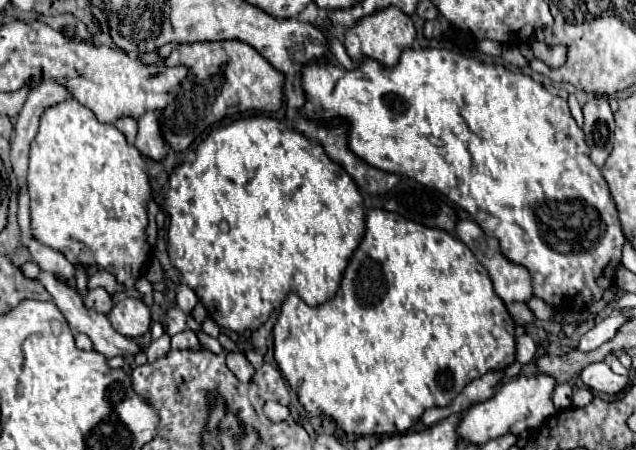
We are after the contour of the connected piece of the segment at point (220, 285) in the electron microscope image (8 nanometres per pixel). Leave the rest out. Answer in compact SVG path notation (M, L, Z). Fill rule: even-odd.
M251 116L241 118L229 126L215 128L207 140L203 140L197 148L197 158L193 162L179 164L171 174L169 180L163 186L163 208L169 214L169 230L167 230L167 250L171 264L181 276L181 282L187 284L201 300L201 304L207 308L207 314L221 326L233 332L245 332L245 330L257 330L267 322L271 312L279 310L285 296L289 292L295 292L305 304L319 306L335 296L339 290L343 272L349 264L349 258L353 256L355 248L359 246L363 234L365 234L365 210L363 210L363 196L359 194L355 182L351 176L343 170L343 166L329 160L329 156L321 148L321 160L319 160L319 142L305 138L301 132L287 128L283 122L267 116Z

